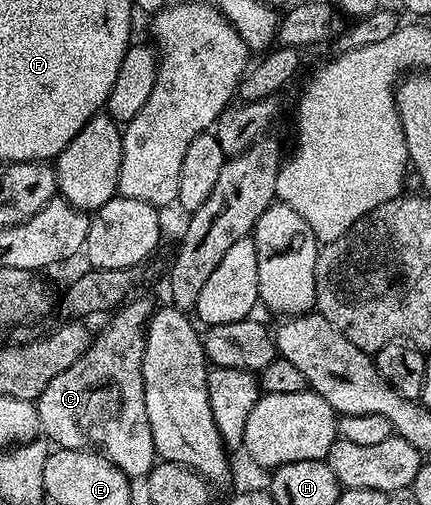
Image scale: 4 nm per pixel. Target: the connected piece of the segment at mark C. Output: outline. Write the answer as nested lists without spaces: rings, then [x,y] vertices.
[[[126,300],[121,307],[109,317],[106,329],[95,335],[87,350],[64,374],[56,374],[48,386],[44,386],[36,401],[40,426],[44,426],[47,440],[58,448],[85,448],[101,452],[131,478],[146,478],[156,463],[156,453],[152,442],[152,426],[148,426],[148,410],[144,406],[144,346],[146,345],[146,325],[156,311],[156,304],[150,300]]]

